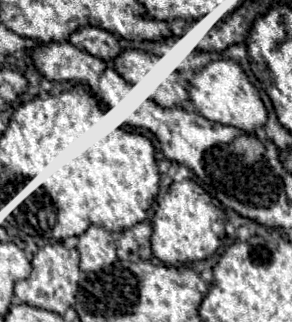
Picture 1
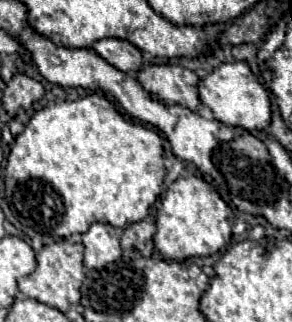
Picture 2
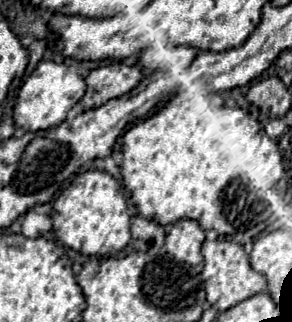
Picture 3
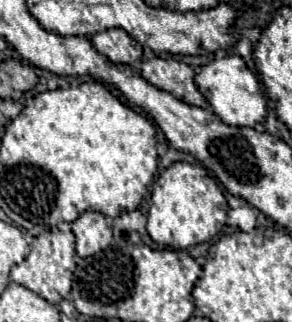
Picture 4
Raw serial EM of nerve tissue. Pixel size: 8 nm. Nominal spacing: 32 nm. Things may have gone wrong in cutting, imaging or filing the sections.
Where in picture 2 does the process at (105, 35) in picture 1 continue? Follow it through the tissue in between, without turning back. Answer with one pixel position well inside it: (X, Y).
(118, 53)

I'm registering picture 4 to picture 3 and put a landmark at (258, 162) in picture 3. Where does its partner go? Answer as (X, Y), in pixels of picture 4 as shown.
(22, 144)

